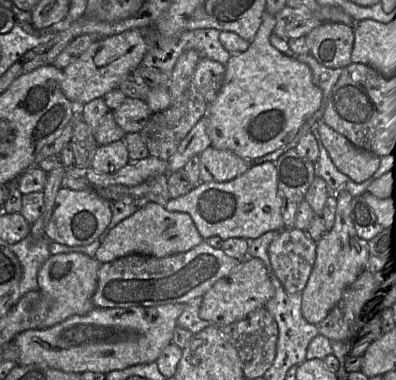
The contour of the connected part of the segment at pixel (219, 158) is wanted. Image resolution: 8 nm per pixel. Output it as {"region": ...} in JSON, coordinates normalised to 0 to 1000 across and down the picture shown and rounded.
{"region":[[[528,384],[503,408],[508,479],[571,479],[614,458],[636,434],[636,424],[596,408],[581,395]]]}

